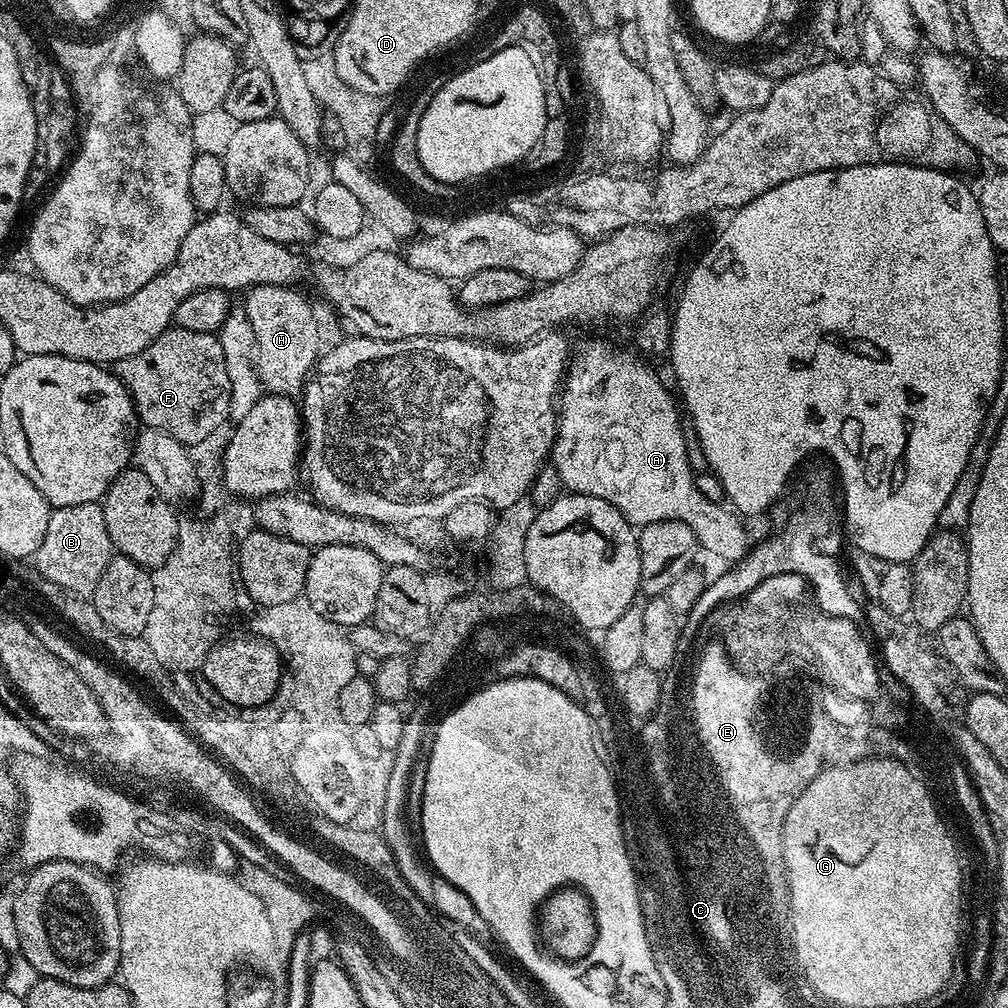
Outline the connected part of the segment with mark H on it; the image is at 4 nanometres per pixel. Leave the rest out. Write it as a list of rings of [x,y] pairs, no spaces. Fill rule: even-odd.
[[[259,284],[246,293],[243,310],[257,338],[256,370],[271,395],[297,395],[320,356],[320,328],[313,308],[295,287]]]

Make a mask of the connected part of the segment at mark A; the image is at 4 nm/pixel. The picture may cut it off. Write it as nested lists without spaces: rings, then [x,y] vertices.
[[[600,340],[590,341],[577,356],[575,353],[571,357],[564,377],[558,397],[556,441],[550,462],[558,470],[568,492],[610,502],[610,506],[618,509],[634,526],[663,520],[682,522],[694,530],[696,543],[703,551],[705,548],[710,555],[728,560],[724,562],[740,560],[750,550],[745,521],[731,507],[702,498],[702,490],[698,490],[696,485],[697,473],[688,461],[690,440],[684,437],[686,424],[677,397],[670,388],[669,392],[659,374],[642,357],[612,344],[603,344]]]

